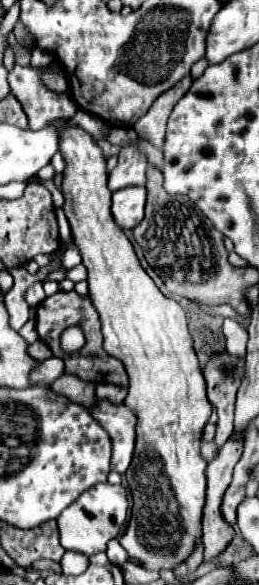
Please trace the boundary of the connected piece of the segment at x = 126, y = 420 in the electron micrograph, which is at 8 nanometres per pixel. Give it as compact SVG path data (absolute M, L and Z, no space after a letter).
M99 401L91 415L113 439L111 469L115 469L117 473L125 473L133 457L135 415L125 405L111 405L107 401Z

